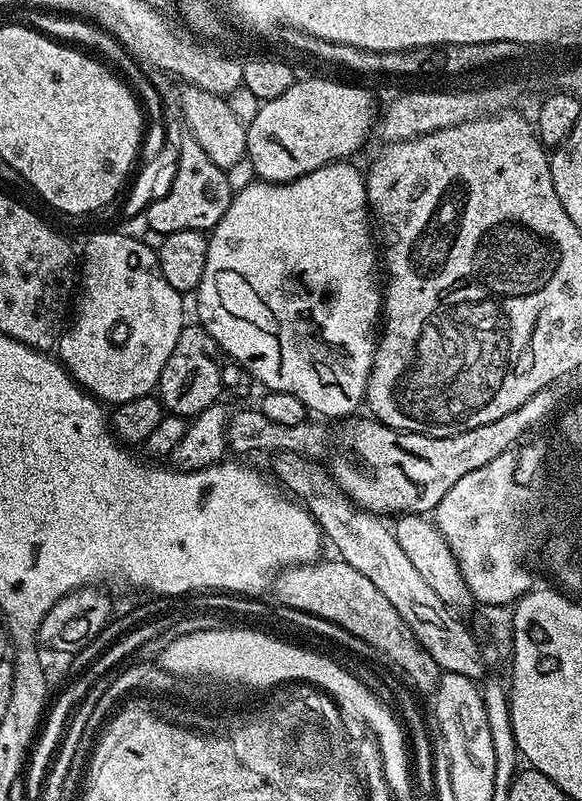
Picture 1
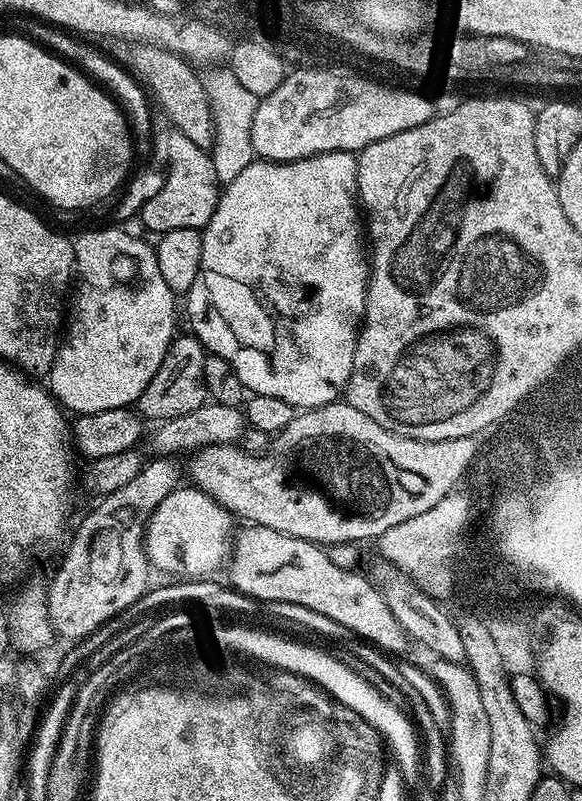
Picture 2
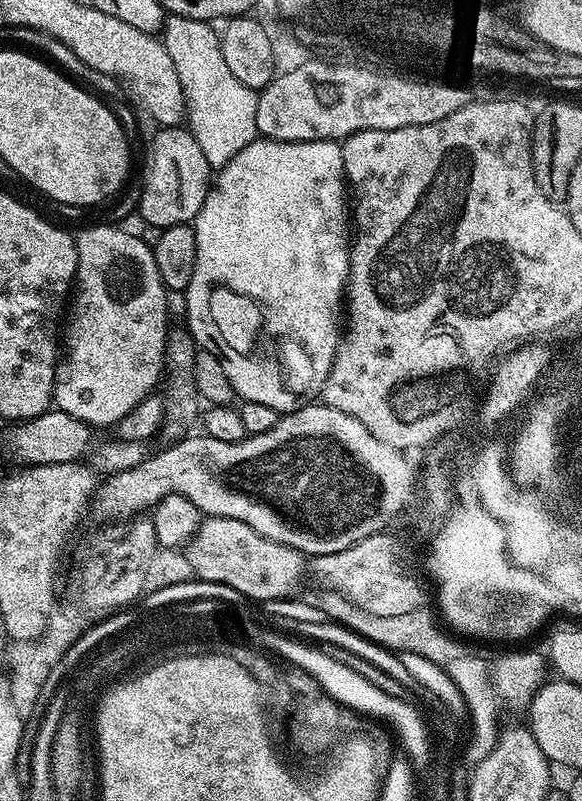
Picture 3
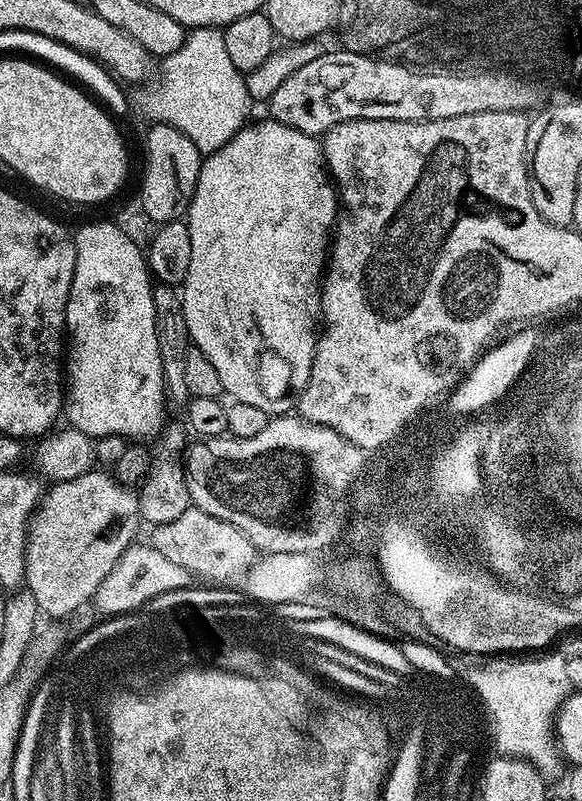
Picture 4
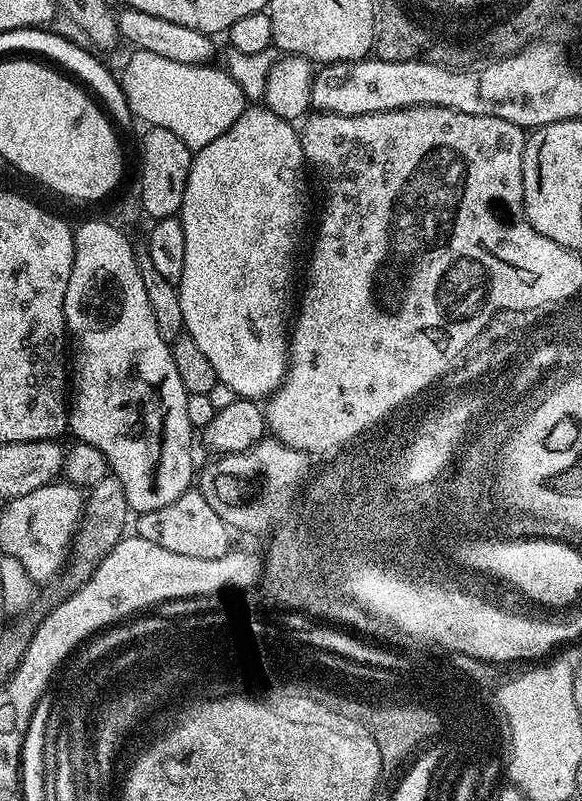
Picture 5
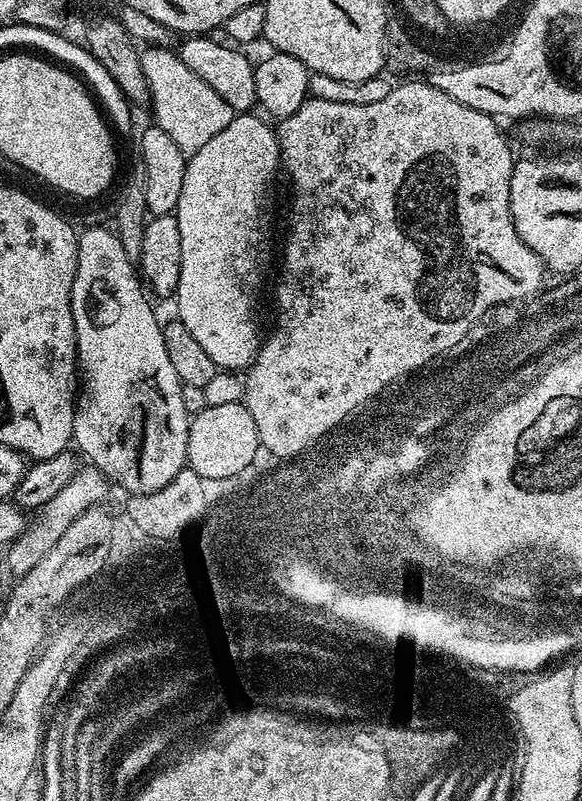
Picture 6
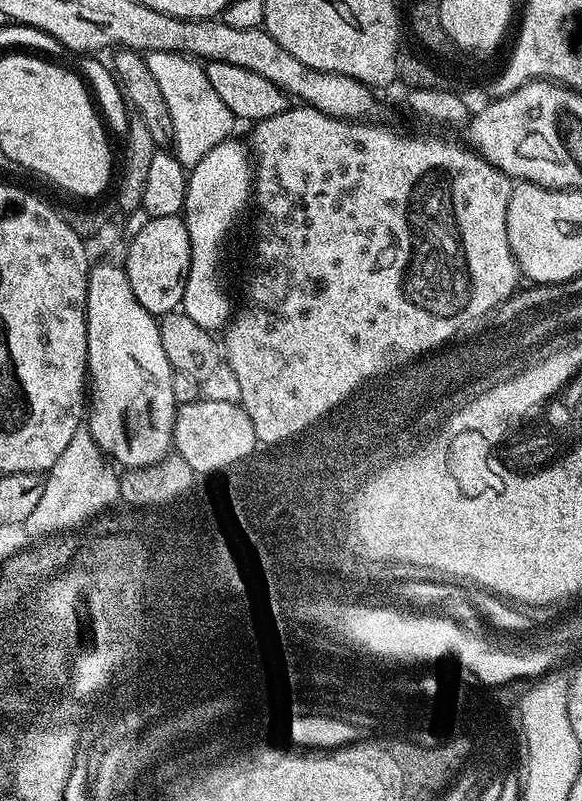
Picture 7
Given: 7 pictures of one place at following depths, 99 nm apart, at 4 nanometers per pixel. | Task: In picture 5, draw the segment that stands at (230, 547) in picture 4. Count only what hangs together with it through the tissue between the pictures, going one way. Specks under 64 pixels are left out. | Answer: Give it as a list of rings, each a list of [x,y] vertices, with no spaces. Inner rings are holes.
[[[198,488],[188,489],[168,506],[162,507],[161,510],[143,512],[135,520],[137,522],[134,530],[138,536],[174,553],[210,558],[224,552],[226,548],[224,520],[218,517]]]

